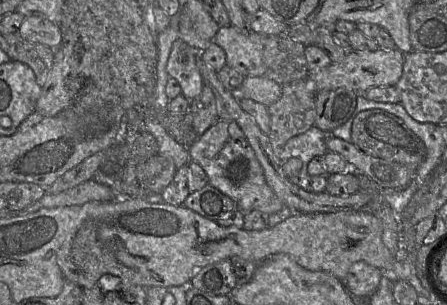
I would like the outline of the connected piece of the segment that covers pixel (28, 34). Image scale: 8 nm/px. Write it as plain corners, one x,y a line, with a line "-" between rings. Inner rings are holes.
25,17
18,34
28,42
51,48
58,48
62,44
60,25
41,17

